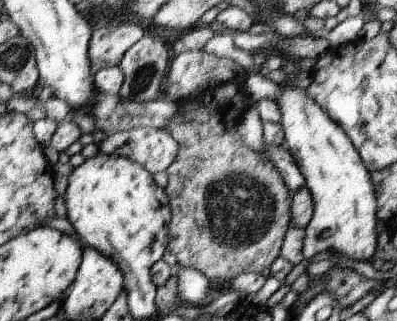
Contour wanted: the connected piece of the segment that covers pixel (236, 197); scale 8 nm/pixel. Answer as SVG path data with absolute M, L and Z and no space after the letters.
M235 77L229 83L203 91L201 95L181 103L181 117L169 119L161 129L167 131L179 145L175 161L167 167L167 187L171 221L167 253L177 257L177 267L191 267L201 271L213 285L229 283L241 273L261 275L263 269L279 257L283 237L291 223L293 193L289 193L277 167L263 155L243 143L237 125L245 109L251 105L243 91L243 79Z

